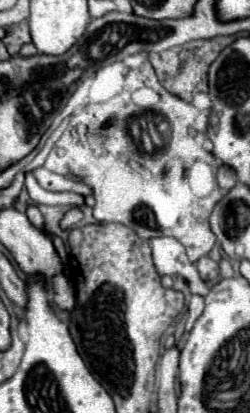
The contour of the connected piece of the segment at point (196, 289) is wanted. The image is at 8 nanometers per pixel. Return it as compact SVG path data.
M154 237L150 239L150 245L152 245L152 259L160 275L172 275L172 277L182 275L188 281L190 291L194 295L206 297L208 285L200 279L196 267L188 261L180 241L172 237Z

